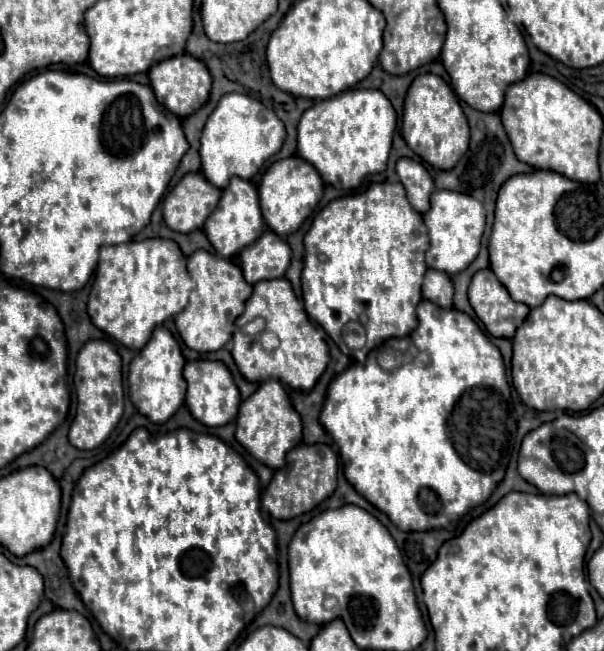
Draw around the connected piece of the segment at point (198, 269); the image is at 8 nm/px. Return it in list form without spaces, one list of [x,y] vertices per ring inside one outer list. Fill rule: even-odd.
[[[204,249],[194,251],[188,257],[188,273],[194,281],[194,295],[190,299],[190,305],[176,315],[176,327],[182,341],[190,349],[200,353],[218,351],[232,339],[236,331],[236,319],[244,313],[246,301],[252,295],[252,285],[244,281],[238,265]]]

